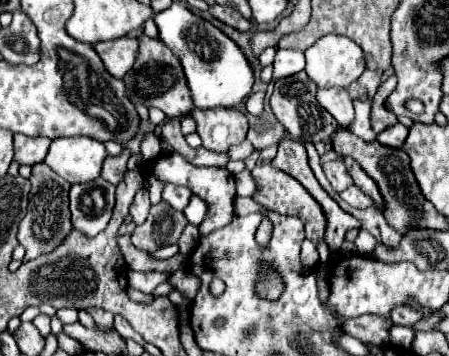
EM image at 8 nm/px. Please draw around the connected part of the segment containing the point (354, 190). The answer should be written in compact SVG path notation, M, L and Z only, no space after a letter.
M350 186L350 188L346 188L342 194L342 200L346 200L348 204L352 204L352 206L358 206L358 208L368 208L368 206L372 206L374 202L372 202L372 198L368 198L368 194L364 194L358 186Z

